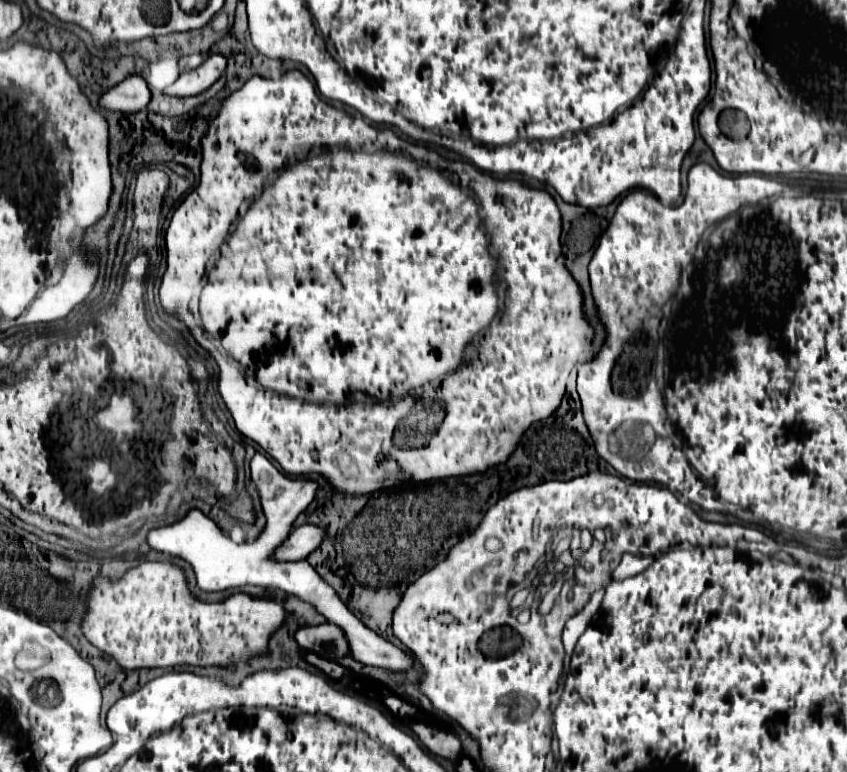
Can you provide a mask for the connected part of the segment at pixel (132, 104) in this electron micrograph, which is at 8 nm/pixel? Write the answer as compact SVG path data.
M129 76L109 92L105 92L99 98L99 106L109 112L121 112L121 114L133 114L139 110L145 110L147 102L151 98L151 92L141 76Z

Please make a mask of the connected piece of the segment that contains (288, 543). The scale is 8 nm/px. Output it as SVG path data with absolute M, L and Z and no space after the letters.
M305 524L299 526L297 530L293 530L289 534L289 538L273 552L273 560L281 560L281 562L297 562L297 560L305 560L323 540L323 530L313 526L313 524Z

